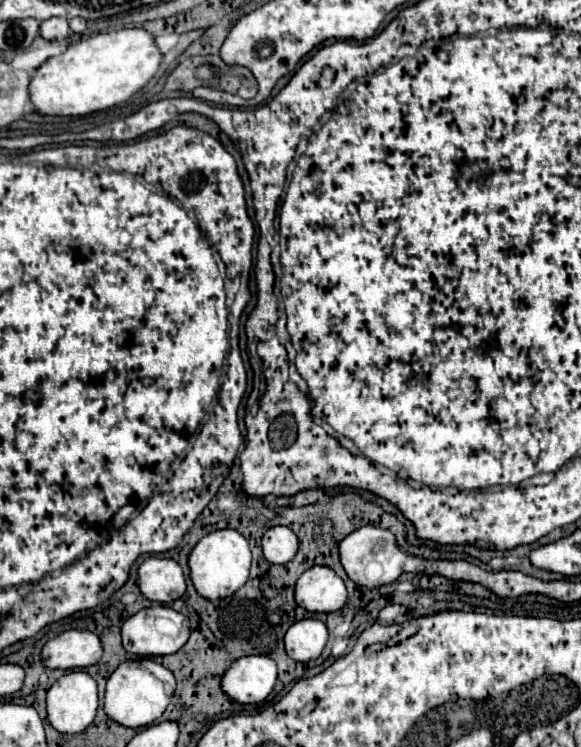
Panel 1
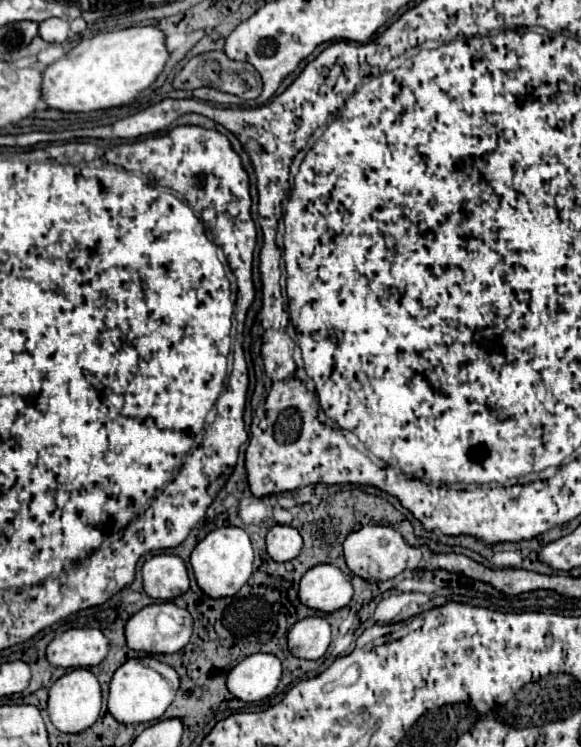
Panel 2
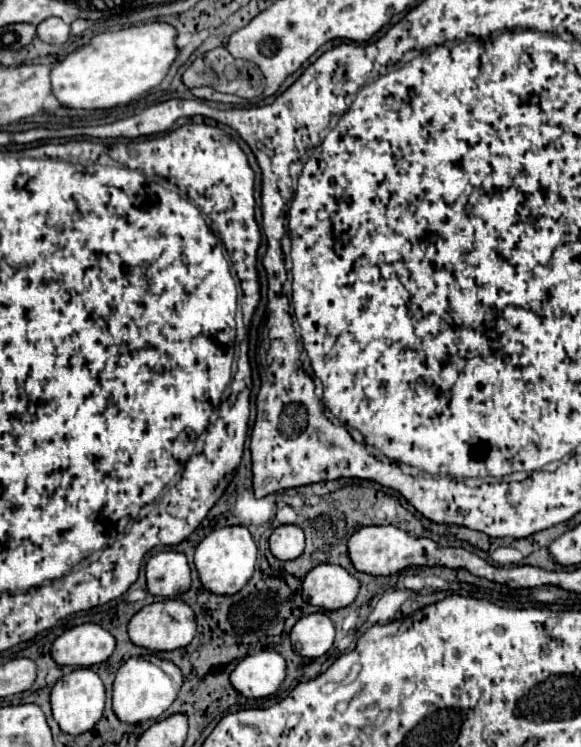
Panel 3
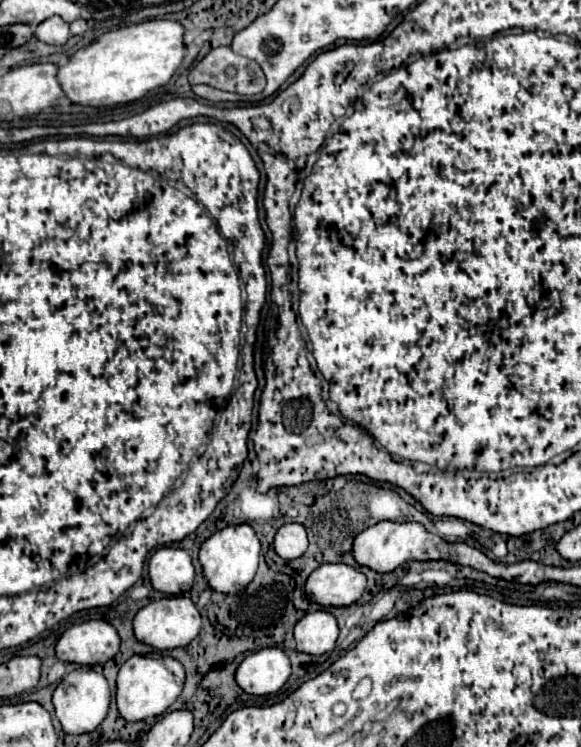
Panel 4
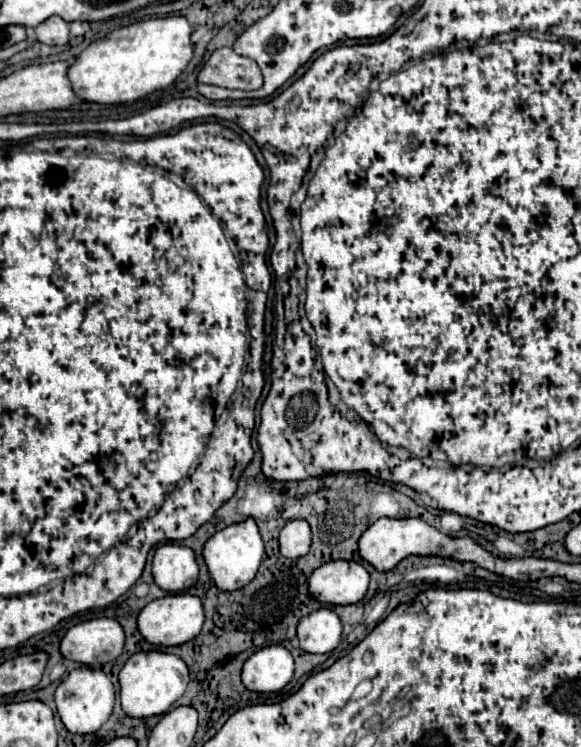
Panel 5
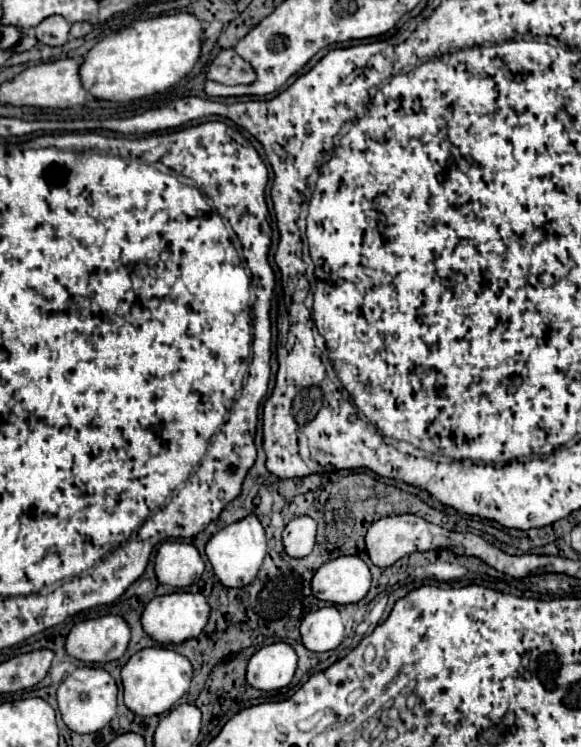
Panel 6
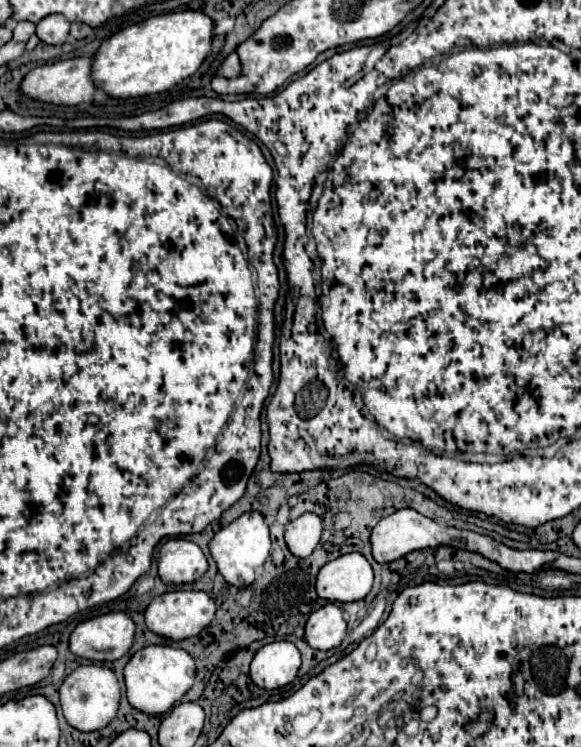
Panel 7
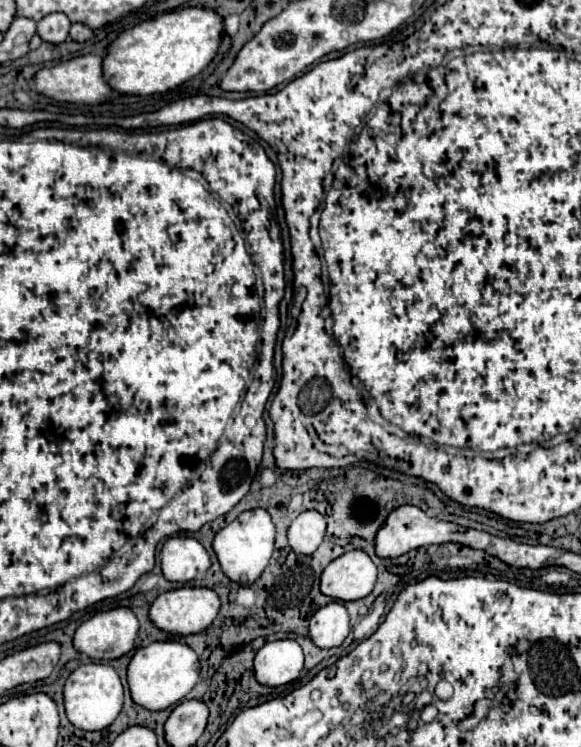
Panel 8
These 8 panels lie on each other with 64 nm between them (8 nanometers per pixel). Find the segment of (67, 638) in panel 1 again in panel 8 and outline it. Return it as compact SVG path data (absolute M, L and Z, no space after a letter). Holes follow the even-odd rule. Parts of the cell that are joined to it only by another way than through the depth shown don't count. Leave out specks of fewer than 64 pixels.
M130 608L98 612L78 626L74 646L94 660L114 660L134 648L138 628L138 618Z

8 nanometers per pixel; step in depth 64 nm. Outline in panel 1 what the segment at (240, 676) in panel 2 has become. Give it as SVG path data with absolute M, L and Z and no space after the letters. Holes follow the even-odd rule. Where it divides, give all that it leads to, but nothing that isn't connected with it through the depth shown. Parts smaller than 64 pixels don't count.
M268 656L238 658L224 674L224 692L242 704L262 702L274 688L278 678L276 662Z

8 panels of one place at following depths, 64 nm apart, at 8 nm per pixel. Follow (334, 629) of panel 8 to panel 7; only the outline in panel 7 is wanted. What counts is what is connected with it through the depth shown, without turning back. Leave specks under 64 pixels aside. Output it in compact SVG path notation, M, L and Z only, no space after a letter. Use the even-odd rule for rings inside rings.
M328 602L312 612L306 624L306 642L316 650L330 650L340 646L346 636L346 620L342 608Z

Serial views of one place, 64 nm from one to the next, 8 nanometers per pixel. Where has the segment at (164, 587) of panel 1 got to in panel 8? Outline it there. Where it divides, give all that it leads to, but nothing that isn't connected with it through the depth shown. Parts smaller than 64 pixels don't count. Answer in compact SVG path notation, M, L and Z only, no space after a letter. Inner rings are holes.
M172 536L164 542L162 552L162 572L170 582L190 582L198 574L206 574L210 568L210 556L206 548L188 536Z

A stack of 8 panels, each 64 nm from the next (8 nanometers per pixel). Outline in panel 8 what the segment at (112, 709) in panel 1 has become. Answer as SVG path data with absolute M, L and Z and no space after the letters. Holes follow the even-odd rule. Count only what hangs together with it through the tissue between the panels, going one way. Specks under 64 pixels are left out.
M178 640L152 642L146 648L138 648L128 664L128 686L132 700L148 710L166 710L178 704L198 682L200 662L196 652Z

